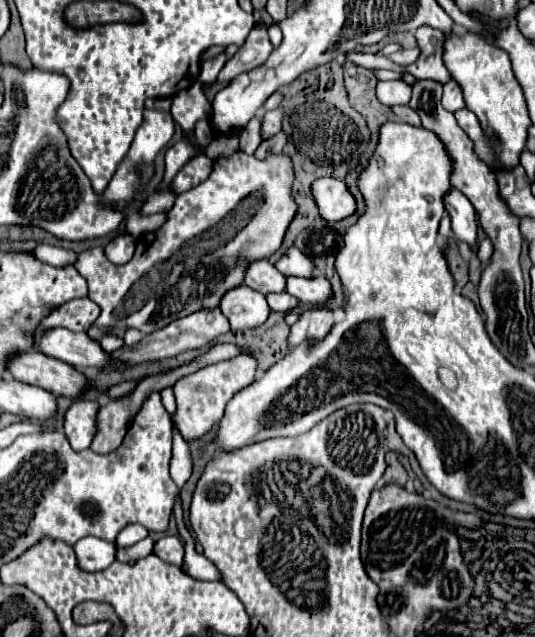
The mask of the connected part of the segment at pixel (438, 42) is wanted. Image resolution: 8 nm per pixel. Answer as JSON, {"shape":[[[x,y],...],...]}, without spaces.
{"shape":[[[420,26],[416,30],[418,46],[422,50],[418,62],[414,66],[402,68],[400,72],[410,72],[414,78],[430,78],[438,82],[446,82],[450,78],[444,60],[442,60],[442,46],[444,46],[444,34],[440,30],[434,30],[432,26]]]}

